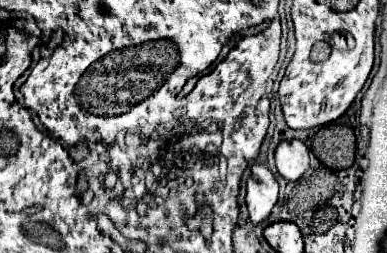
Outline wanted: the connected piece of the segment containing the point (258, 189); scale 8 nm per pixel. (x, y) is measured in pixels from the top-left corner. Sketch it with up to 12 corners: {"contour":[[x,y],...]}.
{"contour":[[254,163],[246,181],[252,223],[264,221],[278,201],[278,181]]}

